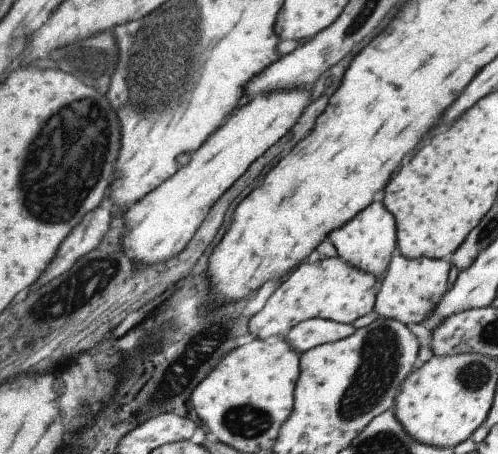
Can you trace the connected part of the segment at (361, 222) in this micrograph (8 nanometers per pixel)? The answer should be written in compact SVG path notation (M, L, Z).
M371 201L371 204L360 210L341 228L333 230L327 238L331 240L339 258L378 279L382 278L391 255L396 252L395 221L380 201Z

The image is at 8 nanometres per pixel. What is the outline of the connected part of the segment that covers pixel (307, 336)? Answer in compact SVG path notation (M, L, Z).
M322 318L301 321L286 332L283 338L299 354L317 345L332 343L348 337L356 328L351 323L338 323Z

